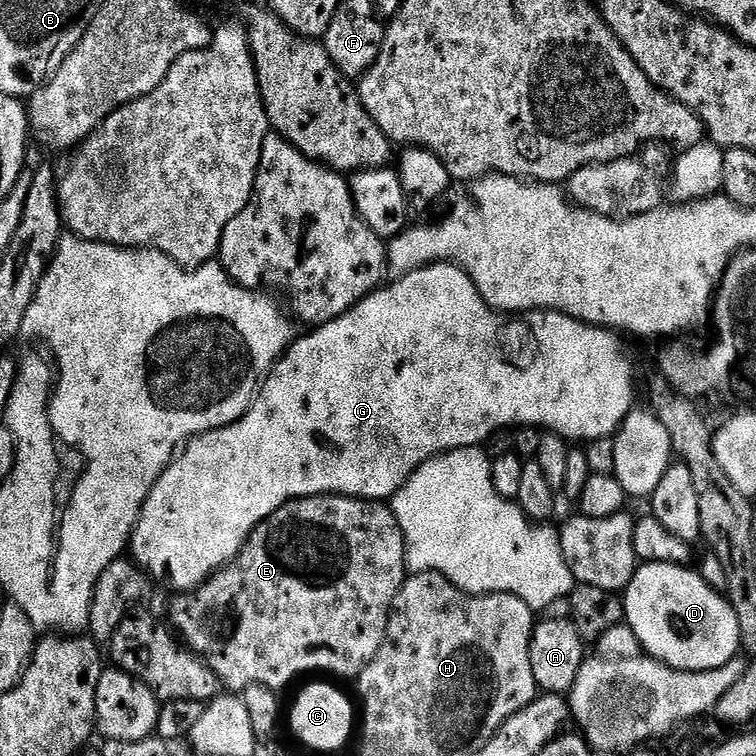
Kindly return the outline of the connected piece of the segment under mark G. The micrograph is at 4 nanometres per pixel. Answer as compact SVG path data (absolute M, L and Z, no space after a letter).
M429 264L427 268L403 273L390 284L377 288L372 295L365 300L359 300L349 312L336 320L309 331L312 332L309 336L304 336L301 340L299 337L265 376L256 401L241 420L235 420L225 428L216 428L189 440L183 451L168 465L150 490L130 541L131 559L153 581L161 580L162 583L177 588L175 591L180 594L199 588L219 568L226 567L239 556L242 546L261 522L291 500L301 500L307 496L356 496L359 500L388 502L427 460L433 460L444 452L453 452L455 448L483 445L501 430L523 426L547 430L569 442L591 442L603 440L619 432L620 425L628 413L633 411L632 399L636 396L636 380L632 377L632 360L628 357L627 346L619 340L621 337L613 329L584 324L564 312L537 310L507 316L485 302L472 279L458 264Z

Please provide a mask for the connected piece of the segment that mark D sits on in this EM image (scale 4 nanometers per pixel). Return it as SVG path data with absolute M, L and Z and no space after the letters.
M641 563L622 599L624 619L638 634L641 649L671 668L683 672L714 670L726 666L741 651L738 614L734 614L727 595L714 591L691 567Z

